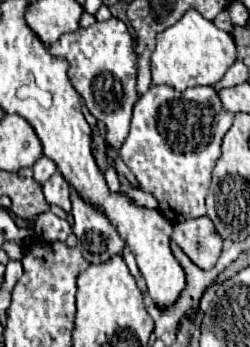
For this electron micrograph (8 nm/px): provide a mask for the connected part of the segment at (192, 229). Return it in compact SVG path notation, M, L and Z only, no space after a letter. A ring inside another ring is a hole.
M209 216L175 224L171 240L175 240L201 270L209 270L215 266L223 246L223 240L215 232L215 226Z

